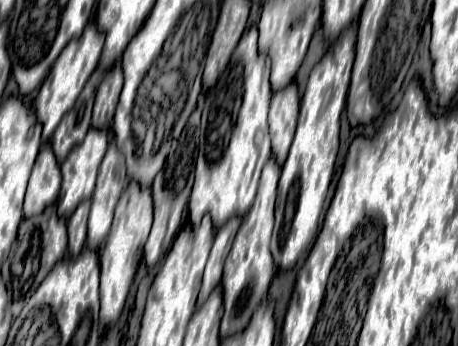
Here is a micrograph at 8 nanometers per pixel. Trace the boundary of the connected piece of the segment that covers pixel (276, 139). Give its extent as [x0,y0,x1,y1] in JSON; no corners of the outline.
[269,81,299,165]

